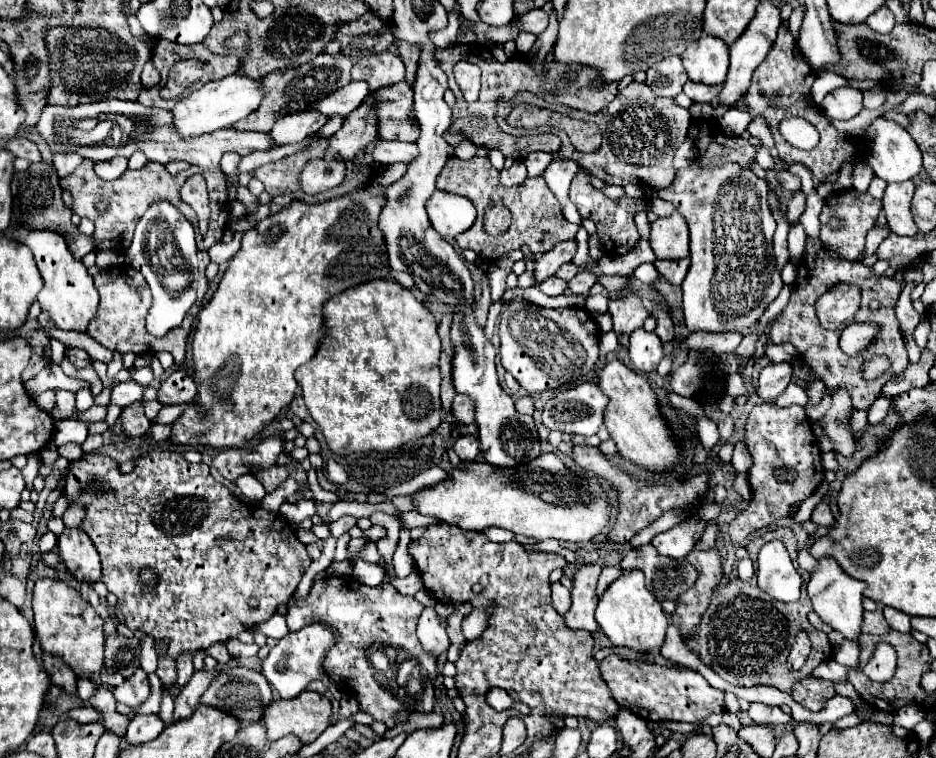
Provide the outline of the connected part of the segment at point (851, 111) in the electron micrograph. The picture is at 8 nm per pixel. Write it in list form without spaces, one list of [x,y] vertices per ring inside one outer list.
[[[852,86],[836,88],[822,100],[820,106],[832,120],[848,120],[862,110],[862,92]]]

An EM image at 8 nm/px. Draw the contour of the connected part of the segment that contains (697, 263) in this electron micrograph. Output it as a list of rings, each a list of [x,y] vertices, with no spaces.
[[[690,164],[676,172],[672,186],[654,192],[672,202],[690,226],[692,264],[682,282],[686,328],[690,332],[748,334],[784,286],[772,250],[776,220],[766,202],[766,180],[738,164],[718,168]]]

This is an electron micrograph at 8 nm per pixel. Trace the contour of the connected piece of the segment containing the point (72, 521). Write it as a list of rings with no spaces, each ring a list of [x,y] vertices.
[[[70,504],[66,508],[66,512],[62,514],[62,520],[66,526],[80,526],[82,524],[82,518],[84,518],[84,508],[78,506],[78,504]]]

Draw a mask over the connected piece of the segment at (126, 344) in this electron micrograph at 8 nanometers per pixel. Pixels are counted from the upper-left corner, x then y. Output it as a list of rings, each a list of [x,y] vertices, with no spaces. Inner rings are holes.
[[[116,266],[116,268],[110,268],[110,270],[98,272],[94,276],[94,286],[100,292],[100,306],[98,306],[98,314],[96,314],[94,322],[90,322],[90,326],[86,330],[88,336],[98,340],[104,348],[118,350],[122,354],[124,352],[152,354],[152,352],[158,352],[158,350],[168,350],[174,356],[176,366],[184,364],[186,340],[188,340],[188,334],[192,330],[192,324],[194,324],[194,318],[190,314],[184,318],[184,322],[178,328],[170,330],[164,338],[154,338],[146,332],[146,326],[144,326],[152,294],[150,294],[150,288],[144,280],[144,276],[136,268]]]

